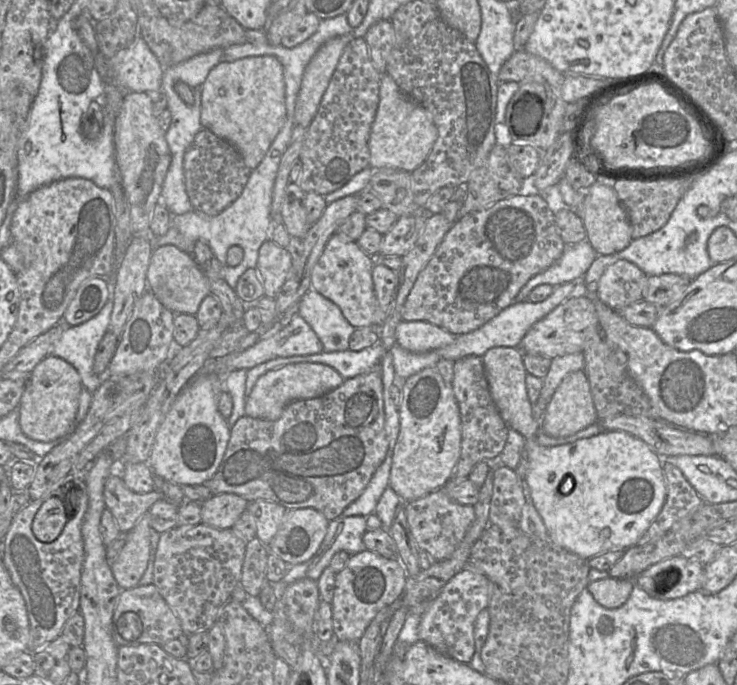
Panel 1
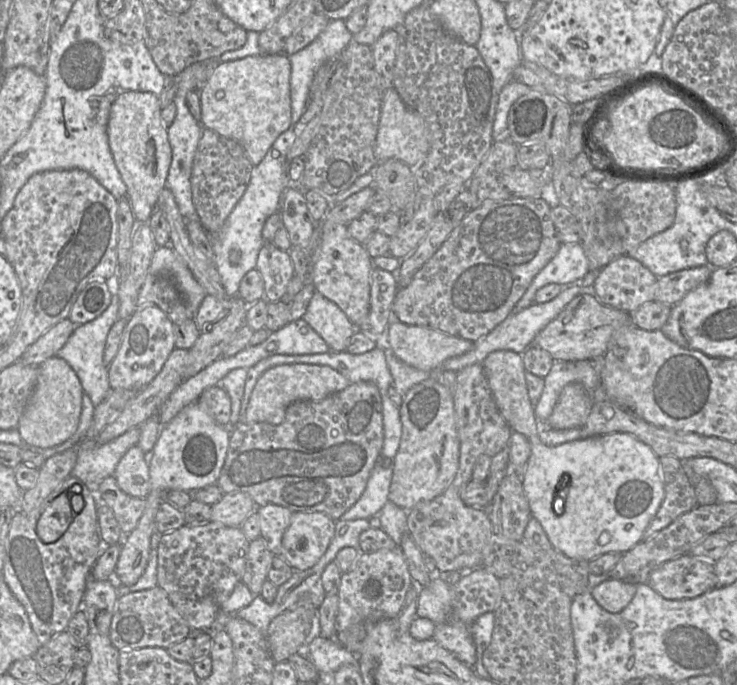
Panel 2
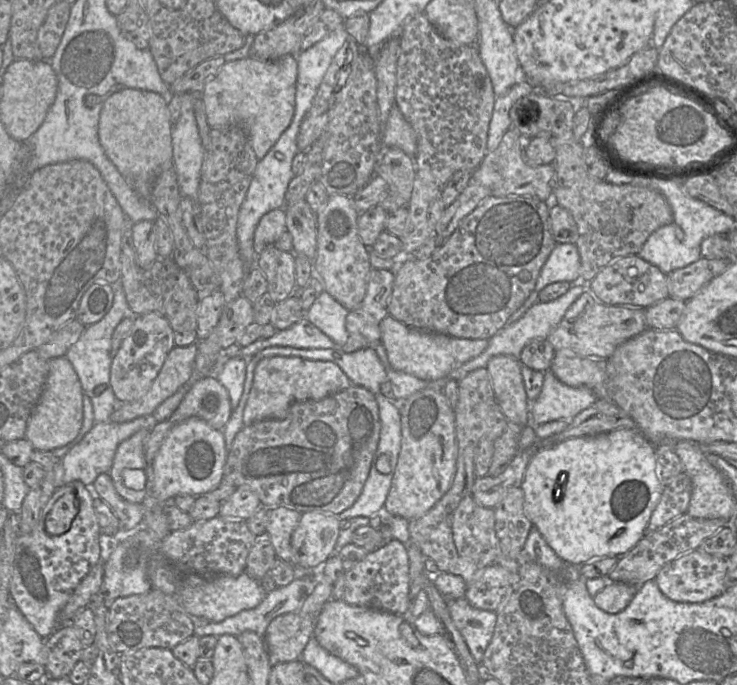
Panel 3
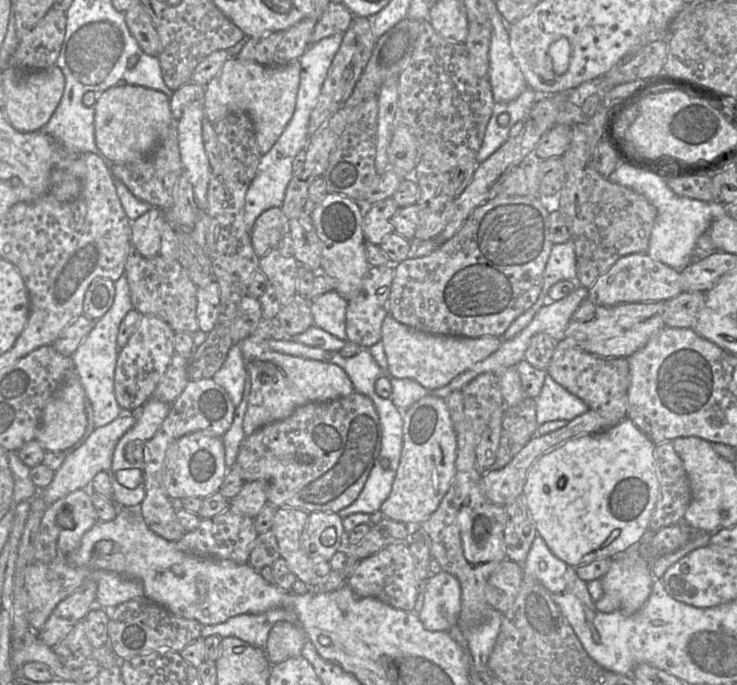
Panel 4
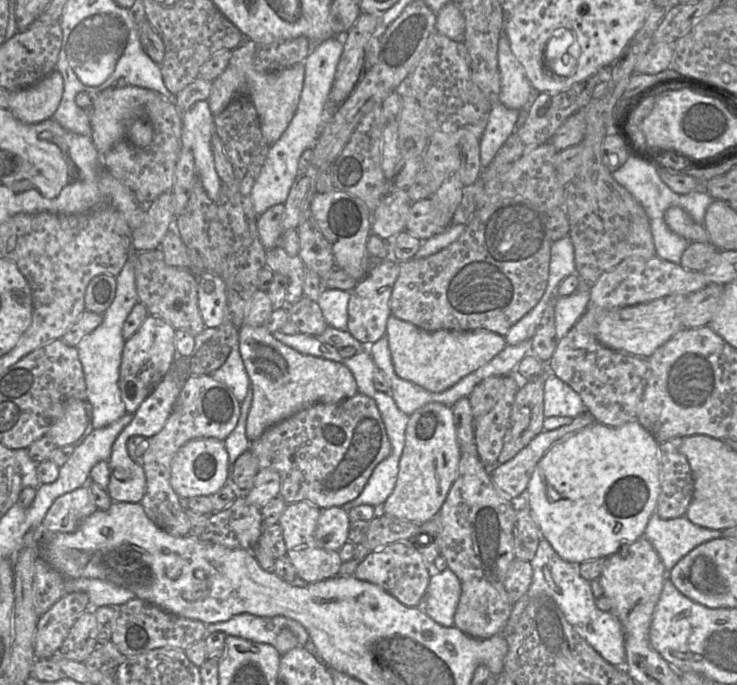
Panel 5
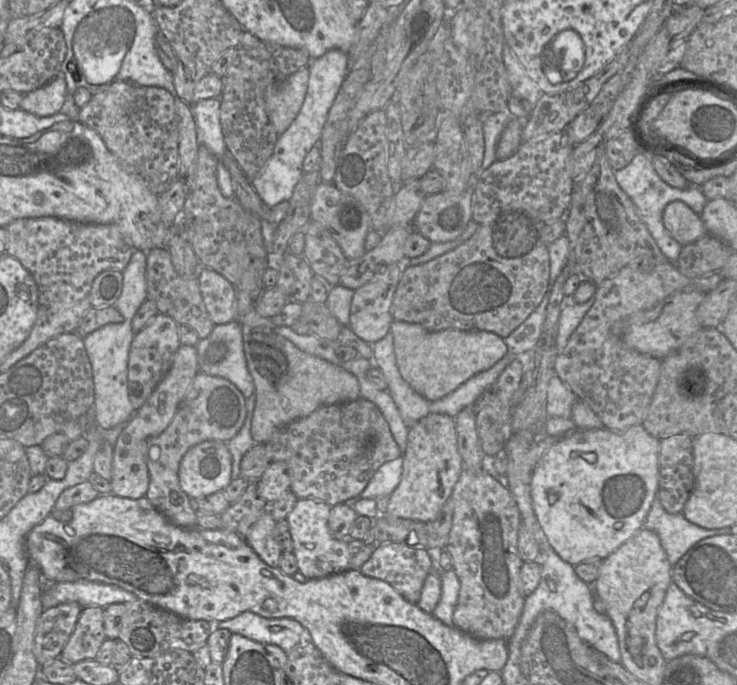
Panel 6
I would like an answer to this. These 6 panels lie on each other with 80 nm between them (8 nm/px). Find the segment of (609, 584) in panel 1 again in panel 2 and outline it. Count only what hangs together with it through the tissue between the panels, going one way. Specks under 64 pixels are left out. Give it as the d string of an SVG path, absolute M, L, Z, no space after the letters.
M608 578L591 589L591 595L604 610L618 613L630 603L635 591L634 583Z

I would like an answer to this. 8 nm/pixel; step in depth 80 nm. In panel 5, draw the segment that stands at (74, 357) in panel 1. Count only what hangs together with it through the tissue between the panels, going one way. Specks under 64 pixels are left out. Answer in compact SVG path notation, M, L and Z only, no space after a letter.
M127 260L116 277L116 281L116 295L110 307L103 314L102 323L77 345L86 382L87 400L93 408L94 429L106 427L127 413L121 398L119 377L122 353L126 342L122 335L123 325L134 306L139 302L132 260Z

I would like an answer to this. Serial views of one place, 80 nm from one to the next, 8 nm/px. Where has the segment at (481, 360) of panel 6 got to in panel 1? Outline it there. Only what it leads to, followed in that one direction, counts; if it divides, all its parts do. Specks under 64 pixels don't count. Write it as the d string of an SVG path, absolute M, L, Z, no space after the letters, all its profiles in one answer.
M401 321L396 327L396 344L414 353L424 353L452 344L458 335L422 321Z

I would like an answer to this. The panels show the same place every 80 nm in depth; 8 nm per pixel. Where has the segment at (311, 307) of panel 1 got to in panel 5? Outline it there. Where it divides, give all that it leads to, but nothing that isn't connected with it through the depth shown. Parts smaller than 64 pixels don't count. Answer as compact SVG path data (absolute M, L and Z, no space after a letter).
M323 289L317 304L328 326L339 330L347 329L349 300L349 291Z

